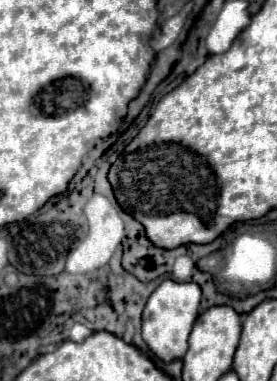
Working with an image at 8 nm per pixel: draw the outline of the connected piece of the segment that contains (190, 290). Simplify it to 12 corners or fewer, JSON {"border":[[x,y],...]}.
{"border":[[162,281],[142,313],[142,339],[164,363],[186,355],[202,291]]}

